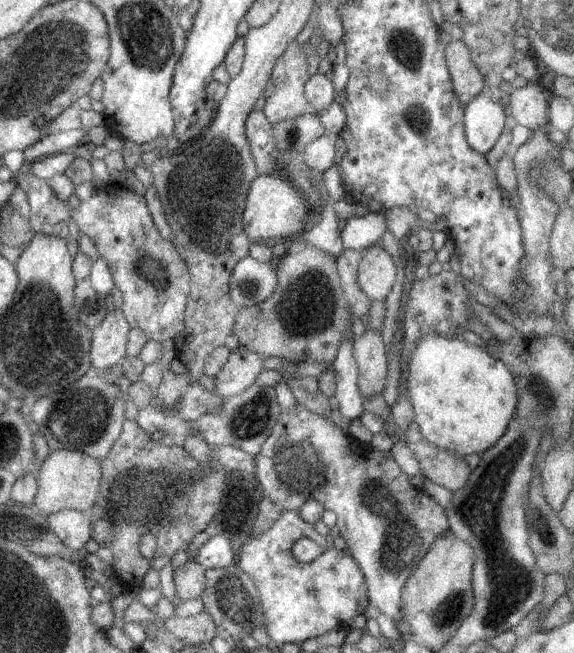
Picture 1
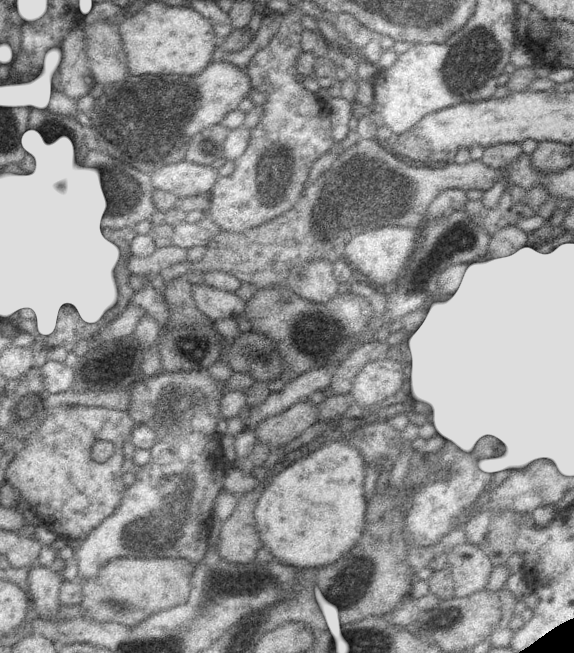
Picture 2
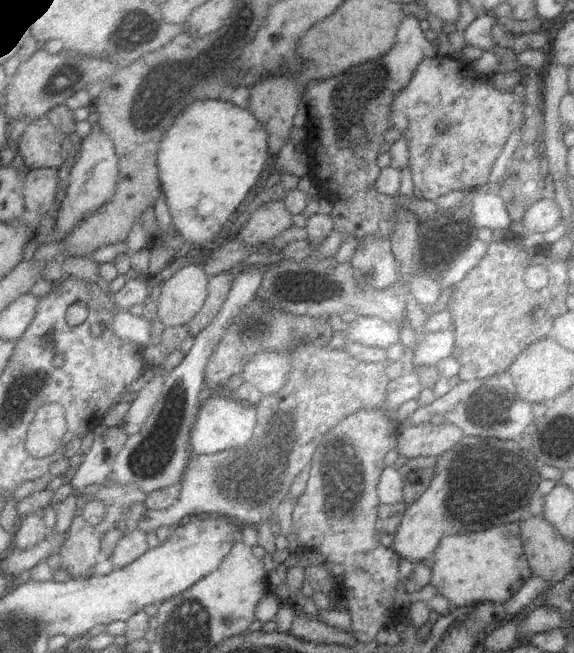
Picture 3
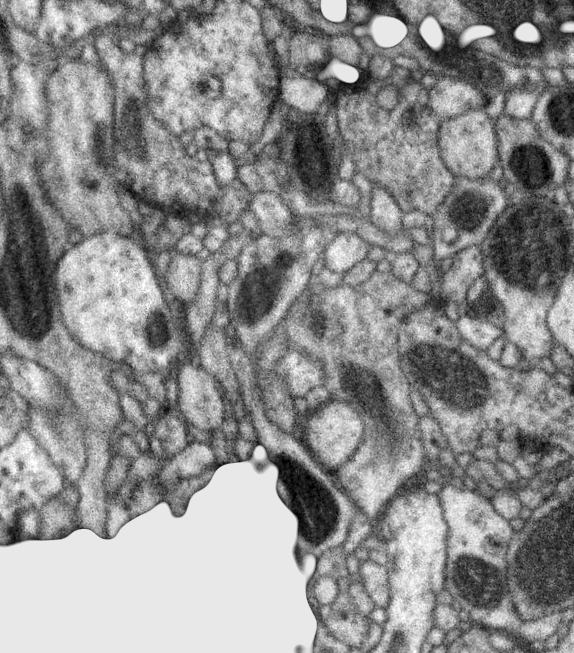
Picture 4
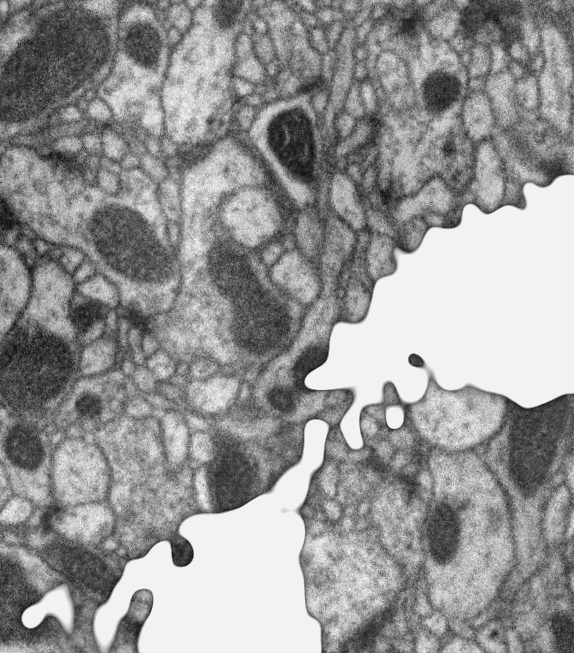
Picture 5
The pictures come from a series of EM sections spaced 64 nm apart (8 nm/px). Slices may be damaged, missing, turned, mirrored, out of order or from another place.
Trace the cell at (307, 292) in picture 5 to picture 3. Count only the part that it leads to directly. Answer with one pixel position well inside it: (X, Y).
(268, 371)

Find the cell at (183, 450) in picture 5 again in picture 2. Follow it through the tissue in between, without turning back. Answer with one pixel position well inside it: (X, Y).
(162, 257)

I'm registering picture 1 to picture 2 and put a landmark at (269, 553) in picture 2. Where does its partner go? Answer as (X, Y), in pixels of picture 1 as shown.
(477, 452)

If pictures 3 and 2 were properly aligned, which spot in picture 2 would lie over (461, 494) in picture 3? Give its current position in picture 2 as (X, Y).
(166, 118)

